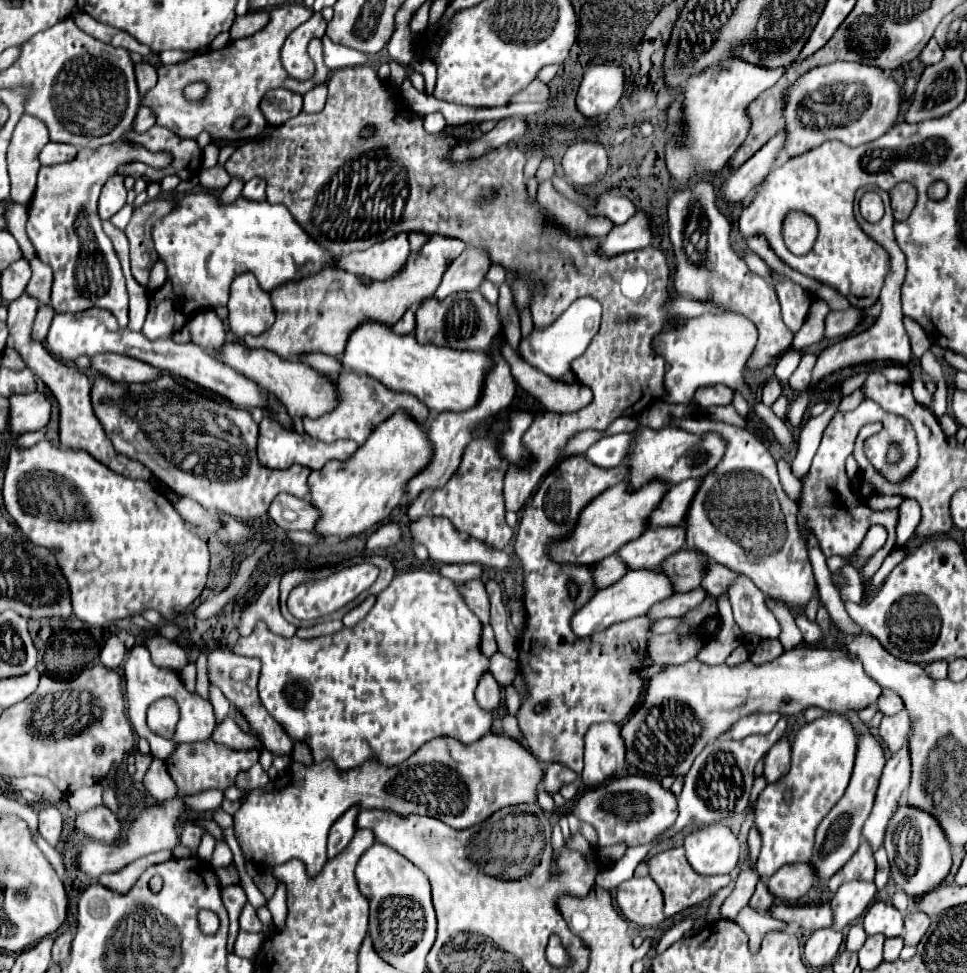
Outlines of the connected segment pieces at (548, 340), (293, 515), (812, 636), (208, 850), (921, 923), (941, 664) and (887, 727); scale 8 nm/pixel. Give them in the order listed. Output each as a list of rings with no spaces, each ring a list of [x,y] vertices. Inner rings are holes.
[[[582,297],[576,299],[550,327],[542,331],[534,329],[528,339],[522,339],[520,353],[526,363],[540,369],[554,381],[560,381],[560,377],[570,373],[570,363],[586,351],[586,345],[598,333],[598,327],[600,327],[600,303],[592,297]]]
[[[280,493],[272,501],[268,515],[284,531],[298,531],[298,529],[312,531],[316,529],[316,521],[320,519],[318,509],[310,501],[298,499],[290,493]]]
[[[798,613],[798,615],[796,615],[796,625],[800,627],[800,631],[802,631],[802,635],[804,635],[804,641],[806,641],[808,645],[818,645],[818,643],[822,641],[822,637],[824,637],[822,627],[820,627],[816,621],[808,621],[804,613]]]
[[[206,833],[206,835],[202,837],[202,843],[200,843],[196,855],[198,855],[200,859],[204,859],[204,861],[210,861],[210,855],[212,855],[212,851],[214,851],[214,845],[216,845],[214,837],[212,837],[210,833]]]
[[[910,911],[906,917],[904,917],[904,941],[906,941],[906,945],[916,945],[920,939],[922,939],[922,935],[926,933],[926,929],[928,929],[928,925],[930,925],[930,917],[928,915],[924,915],[922,911]]]
[[[934,661],[934,663],[926,665],[926,673],[932,679],[944,679],[944,677],[948,677],[948,663],[946,661]]]
[[[906,711],[882,717],[880,739],[892,753],[896,753],[906,743],[908,731],[910,731],[910,717]]]

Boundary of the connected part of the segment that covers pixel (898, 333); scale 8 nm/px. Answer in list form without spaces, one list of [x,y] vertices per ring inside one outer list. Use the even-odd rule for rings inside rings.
[[[866,185],[866,187],[860,187],[856,191],[856,199],[854,199],[854,217],[858,221],[858,225],[876,241],[882,241],[882,245],[888,249],[890,253],[890,259],[892,259],[892,269],[890,269],[890,275],[886,277],[886,283],[882,287],[882,293],[880,293],[880,303],[882,303],[882,311],[878,315],[878,319],[874,321],[872,327],[868,327],[866,331],[858,333],[858,335],[852,335],[852,337],[846,337],[844,341],[838,343],[838,347],[832,347],[832,357],[818,357],[818,363],[814,367],[814,379],[812,379],[812,385],[816,385],[820,379],[824,379],[826,375],[830,375],[832,371],[838,371],[846,365],[856,365],[856,363],[864,363],[864,361],[876,361],[876,359],[892,359],[892,361],[898,361],[898,363],[908,363],[910,357],[912,357],[912,351],[910,351],[910,339],[904,331],[904,325],[902,325],[902,309],[900,309],[900,287],[902,287],[902,281],[904,281],[904,275],[906,275],[906,257],[902,253],[902,249],[898,247],[896,243],[896,237],[894,237],[894,215],[892,215],[892,207],[890,207],[890,195],[888,191],[882,191],[880,187],[876,185]],[[864,191],[876,191],[884,205],[886,205],[886,213],[884,217],[878,221],[878,223],[868,223],[860,211],[858,211],[858,201],[862,197]]]

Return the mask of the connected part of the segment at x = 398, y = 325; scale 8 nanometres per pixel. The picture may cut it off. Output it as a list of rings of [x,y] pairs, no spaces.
[[[408,309],[408,311],[406,311],[406,313],[392,325],[392,329],[394,329],[396,333],[402,333],[402,335],[412,333],[414,327],[416,327],[416,315],[414,315],[412,309]]]

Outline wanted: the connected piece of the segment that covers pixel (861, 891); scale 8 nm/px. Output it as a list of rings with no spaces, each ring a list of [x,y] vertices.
[[[850,881],[840,885],[834,899],[830,901],[832,909],[836,911],[836,921],[832,927],[842,931],[850,921],[858,919],[870,905],[874,895],[876,895],[874,881]]]

